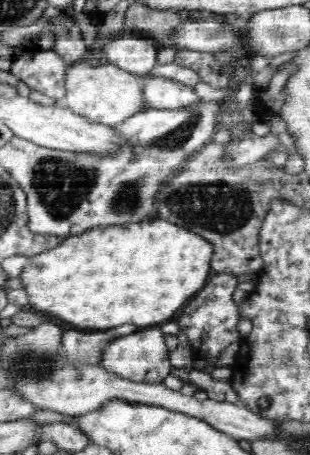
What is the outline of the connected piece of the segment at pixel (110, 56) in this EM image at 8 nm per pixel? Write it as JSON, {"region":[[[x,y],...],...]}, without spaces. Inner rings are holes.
{"region":[[[127,31],[120,37],[107,41],[102,48],[102,56],[117,67],[137,74],[141,78],[149,75],[157,64],[159,46],[148,36],[135,35]]]}

